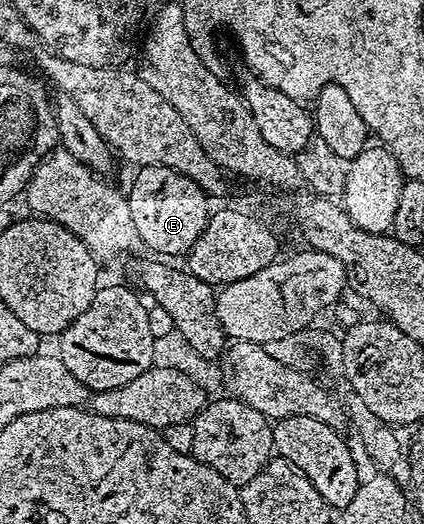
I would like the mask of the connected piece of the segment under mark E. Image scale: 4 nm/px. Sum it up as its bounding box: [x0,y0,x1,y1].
[126,167,210,257]

